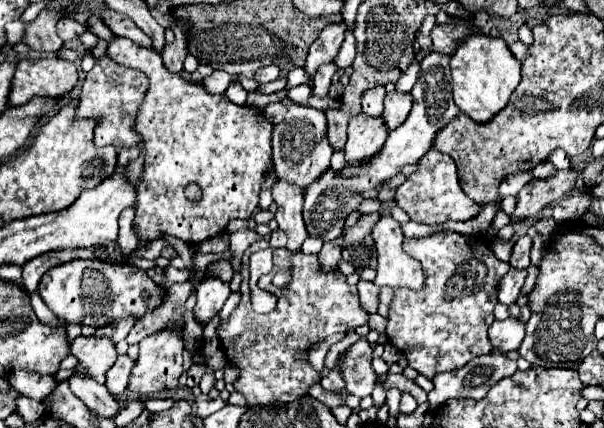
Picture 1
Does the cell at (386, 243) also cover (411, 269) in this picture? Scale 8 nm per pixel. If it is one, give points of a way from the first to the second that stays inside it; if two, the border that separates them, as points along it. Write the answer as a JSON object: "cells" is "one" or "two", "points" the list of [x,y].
{"cells":"one","points":[[398,257]]}

